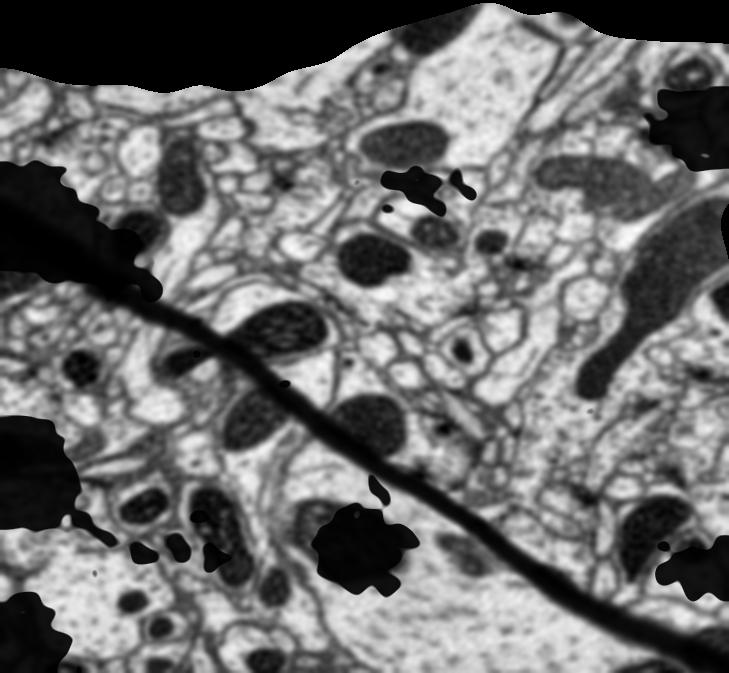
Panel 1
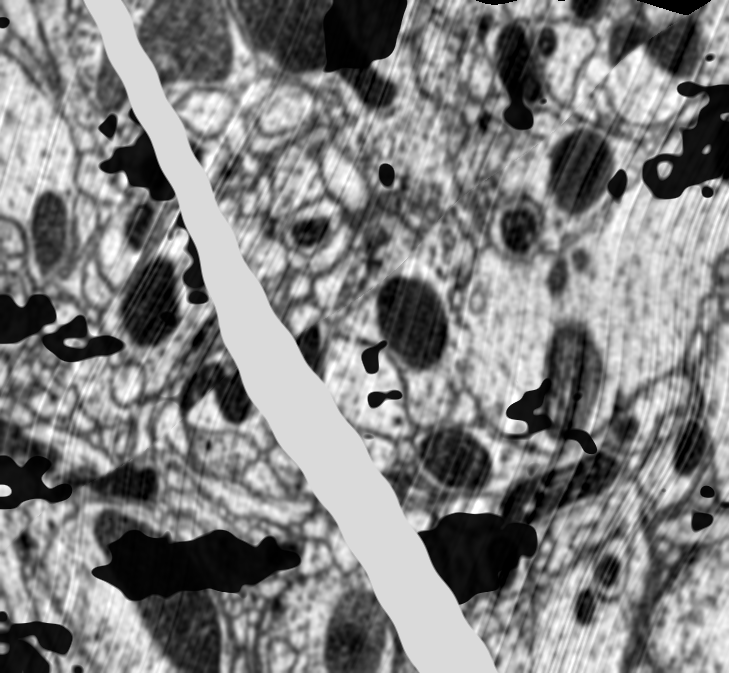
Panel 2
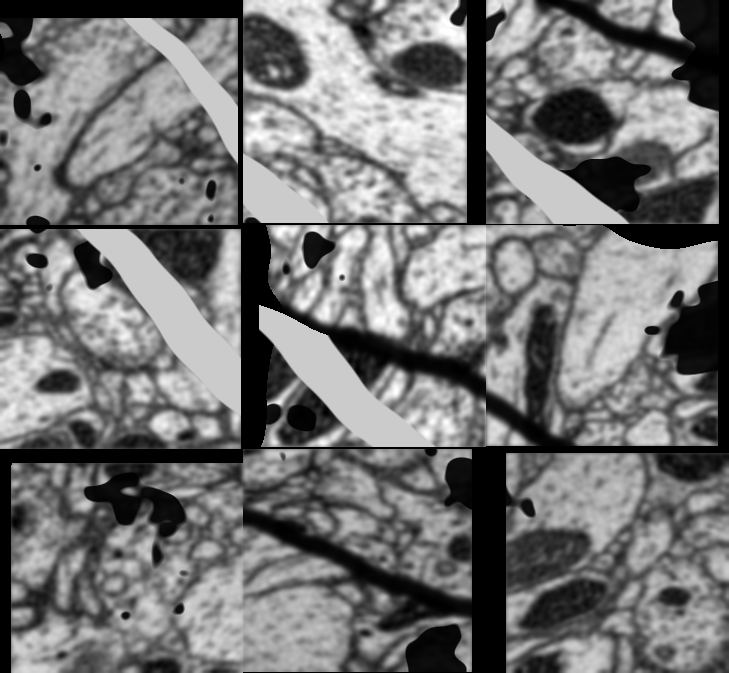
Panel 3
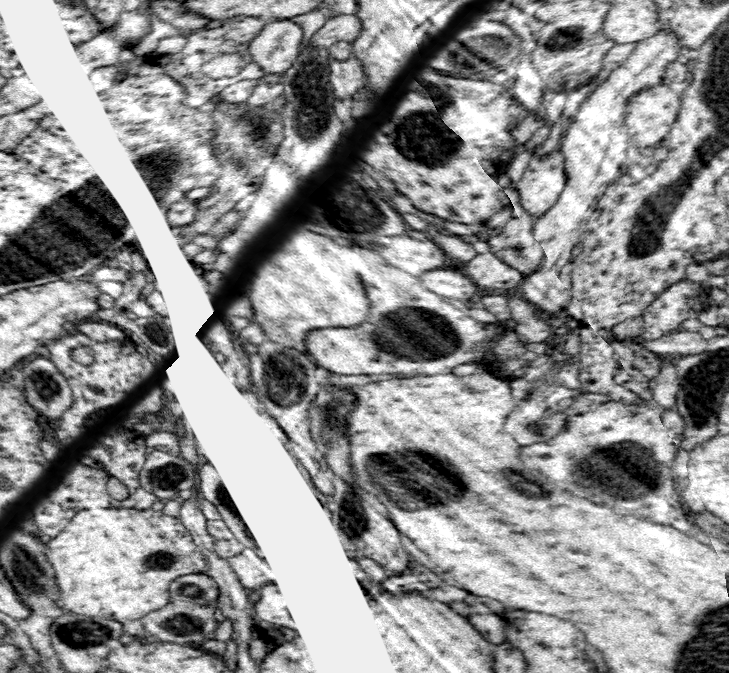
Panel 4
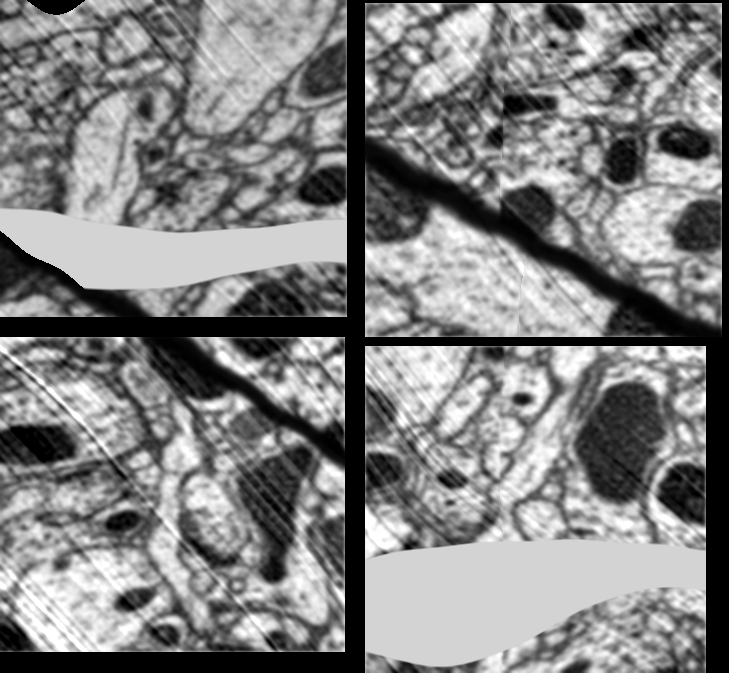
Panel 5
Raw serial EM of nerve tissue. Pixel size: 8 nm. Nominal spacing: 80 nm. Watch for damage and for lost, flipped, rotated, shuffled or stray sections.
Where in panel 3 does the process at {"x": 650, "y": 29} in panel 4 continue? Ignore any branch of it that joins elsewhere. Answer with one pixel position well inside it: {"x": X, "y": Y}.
{"x": 724, "y": 565}

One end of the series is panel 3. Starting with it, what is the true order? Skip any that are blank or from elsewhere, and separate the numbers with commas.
3, 5, 4, 1, 2

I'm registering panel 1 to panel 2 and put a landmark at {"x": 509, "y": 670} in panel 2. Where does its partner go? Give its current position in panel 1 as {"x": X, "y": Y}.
{"x": 47, "y": 535}

